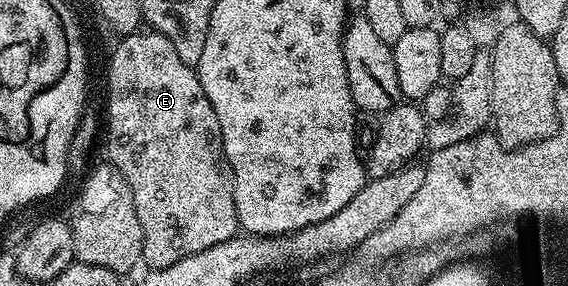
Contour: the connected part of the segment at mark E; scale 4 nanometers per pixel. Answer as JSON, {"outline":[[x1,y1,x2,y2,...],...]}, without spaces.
{"outline":[[155,32,144,33,127,34,107,62,108,122,106,118,106,128,108,124,108,154,112,157,109,158,111,165,117,166,126,176,134,196,134,208,138,212,138,220,142,224,142,236,144,237,144,243,142,244,143,261,145,263,149,262,147,265,155,268,169,266,186,256,202,252,214,244,228,242,230,239,237,237,241,225,236,215,236,179,224,151,224,141,218,124,218,116,214,112,206,92,202,92,200,77,197,76,193,67,184,63,182,56,178,56,178,52,174,52,174,44,170,44,170,40,166,40,166,36]]}

